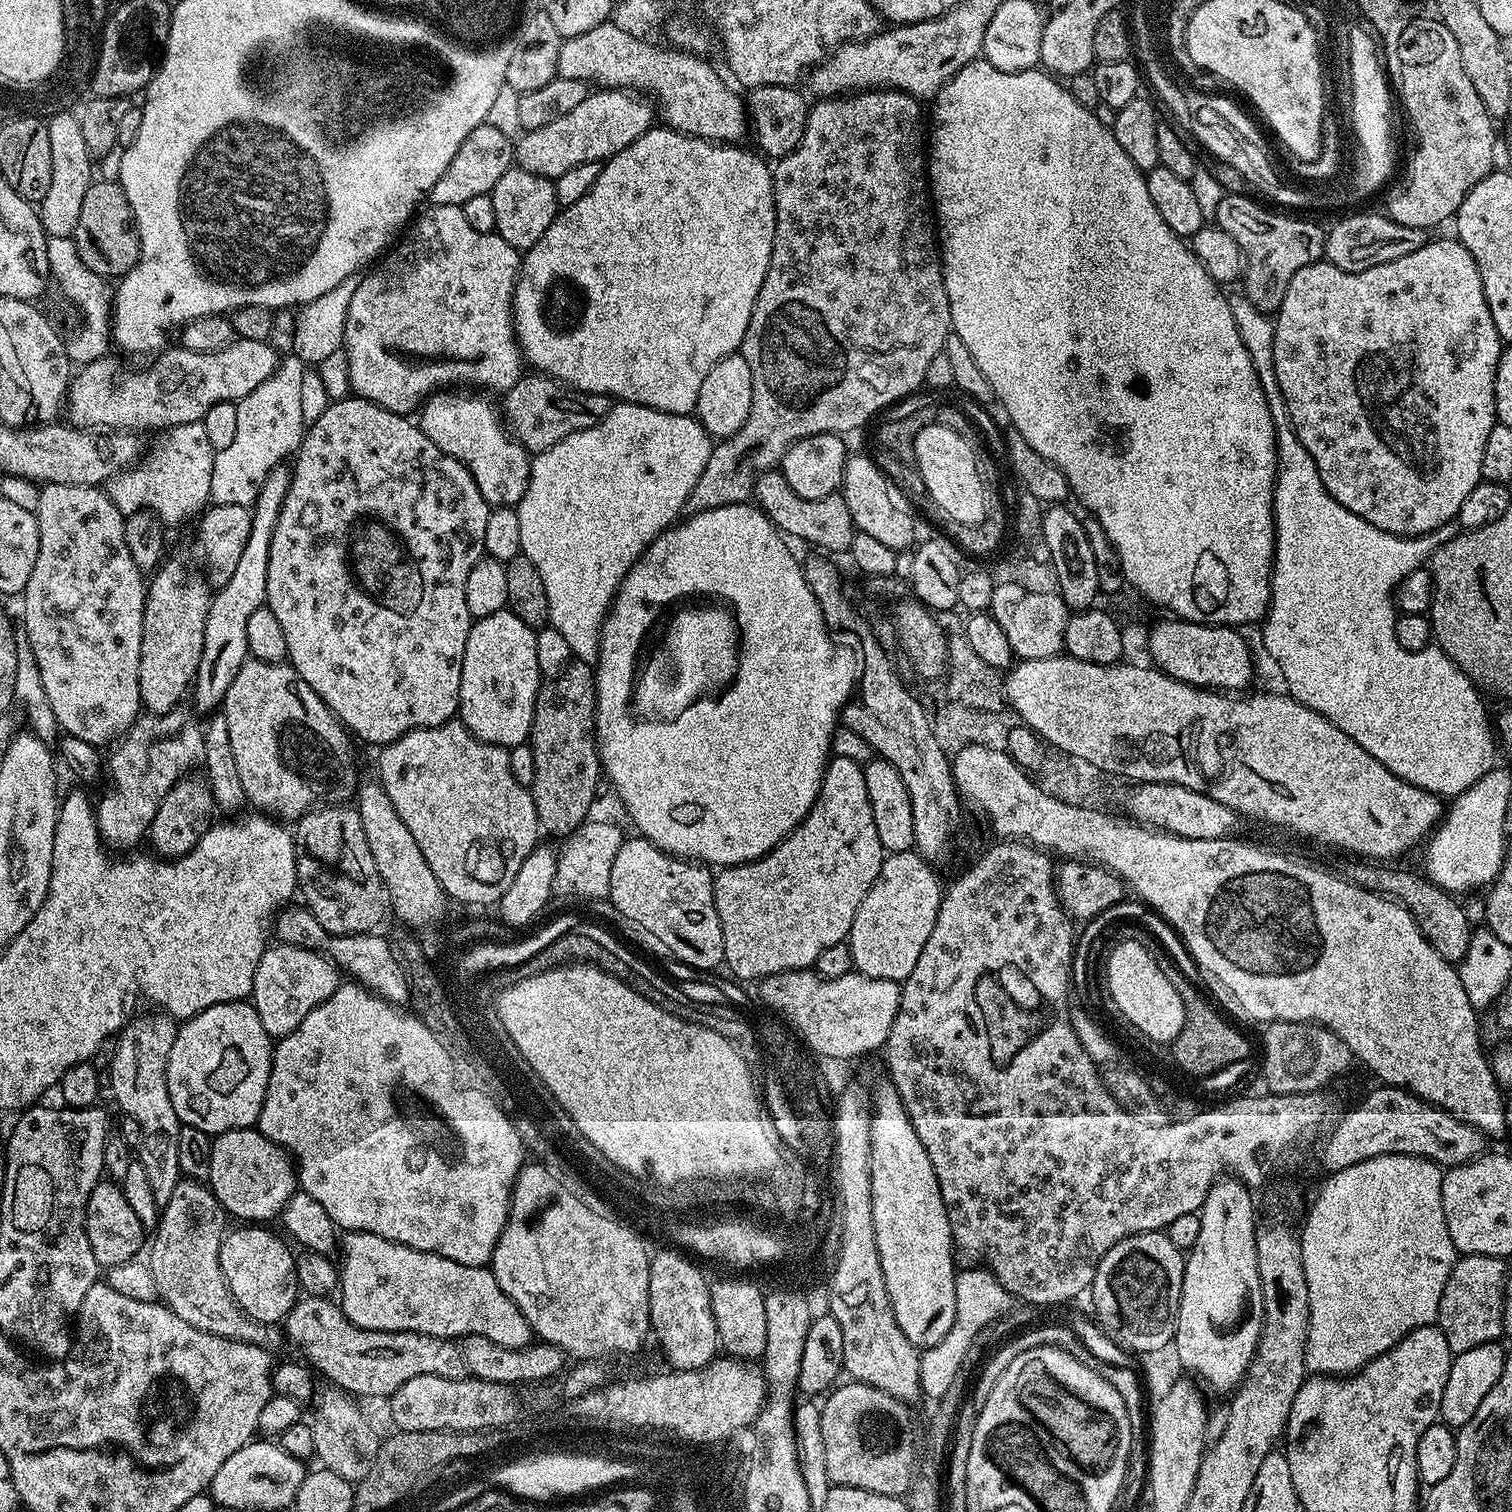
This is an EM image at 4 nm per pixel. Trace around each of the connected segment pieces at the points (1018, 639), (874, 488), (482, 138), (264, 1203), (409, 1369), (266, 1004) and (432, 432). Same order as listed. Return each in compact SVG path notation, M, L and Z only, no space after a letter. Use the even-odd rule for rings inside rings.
M998 585L994 590L990 613L1006 634L1013 657L1020 660L1037 660L1059 656L1064 652L1066 622L1070 610L1056 592L1035 593L1018 585Z
M849 455L844 467L842 495L846 506L850 506L850 518L858 532L872 535L896 553L911 549L917 543L915 510L900 504L904 500L903 490L870 457Z
M487 122L482 123L474 130L470 130L466 142L462 142L448 175L443 175L442 178L438 178L438 182L434 182L430 193L431 203L460 206L470 198L489 195L494 186L498 186L498 178L502 178L502 174L506 174L506 170L513 167L513 164L514 144L510 137Z
M255 1127L235 1128L213 1139L207 1183L229 1217L237 1216L240 1222L272 1222L268 1220L275 1221L286 1202L298 1191L298 1173L291 1155L281 1145L267 1140Z
M305 1295L297 1299L286 1317L286 1336L300 1347L301 1354L305 1356L303 1359L317 1373L320 1371L329 1376L335 1387L356 1398L390 1398L402 1382L410 1382L410 1378L418 1378L418 1374L434 1374L455 1380L466 1376L462 1350L456 1340L417 1332L379 1332L359 1328L346 1318L339 1303L332 1298Z
M273 943L264 949L254 974L250 1003L256 1008L266 1034L273 1038L288 1036L342 983L342 972L323 952L300 945Z
M448 394L429 396L419 409L418 423L426 438L430 438L438 450L467 466L489 506L507 508L519 504L528 485L530 454L506 431L497 405L495 408L480 396L444 395Z

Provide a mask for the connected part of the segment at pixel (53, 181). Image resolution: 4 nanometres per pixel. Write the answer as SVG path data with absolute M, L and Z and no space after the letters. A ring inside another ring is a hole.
M69 112L53 120L50 127L50 190L46 190L46 198L38 205L40 225L44 227L44 235L71 236L78 226L78 214L82 211L82 198L86 198L86 190L94 183L94 157L82 138L82 126L77 113Z

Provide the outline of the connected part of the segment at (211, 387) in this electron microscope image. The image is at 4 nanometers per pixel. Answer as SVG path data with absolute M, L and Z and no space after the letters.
M237 338L217 352L195 352L183 346L169 346L151 361L153 364L149 368L141 372L127 372L118 361L112 359L111 355L106 355L101 360L83 365L73 375L68 385L66 416L68 412L67 419L75 427L144 434L147 428L167 430L179 424L199 424L216 403L235 402L246 398L250 390L258 390L258 386L262 386L262 382L274 374L278 352L271 343Z

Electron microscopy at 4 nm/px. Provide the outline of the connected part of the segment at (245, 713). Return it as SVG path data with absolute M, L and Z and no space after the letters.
M245 660L234 674L230 690L226 690L222 715L230 730L238 778L242 778L242 790L246 790L248 804L256 807L253 809L292 822L313 806L348 802L351 796L353 799L353 741L291 664Z

